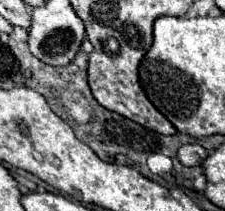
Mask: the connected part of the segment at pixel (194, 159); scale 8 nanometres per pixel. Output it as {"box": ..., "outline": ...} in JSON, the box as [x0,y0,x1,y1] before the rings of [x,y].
{"box":[178,145,206,167],"outline":[[[182,145],[178,149],[178,159],[186,167],[196,167],[206,159],[206,149],[202,145]]]}

